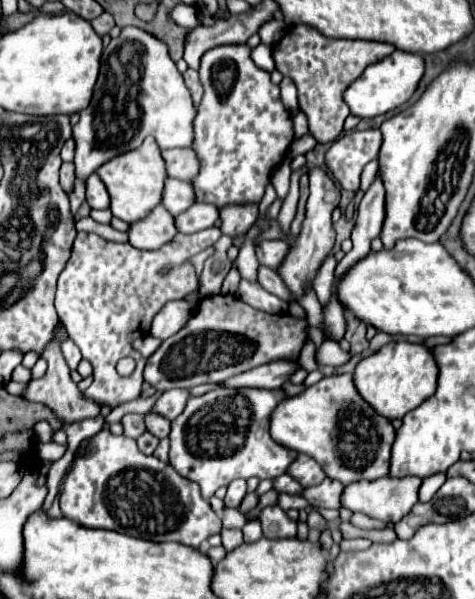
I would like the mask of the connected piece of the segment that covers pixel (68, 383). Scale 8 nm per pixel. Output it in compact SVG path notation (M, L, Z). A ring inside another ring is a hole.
M50 343L50 347L46 347L46 351L42 351L42 357L48 361L48 371L42 379L36 379L36 381L28 383L28 389L26 389L24 397L30 399L30 401L38 401L38 403L46 405L60 421L64 421L64 427L72 425L72 423L78 423L82 419L98 417L100 407L94 401L84 399L80 389L76 387L76 383L70 379L70 369L66 367L66 361L62 359L62 353L58 351L58 343Z

